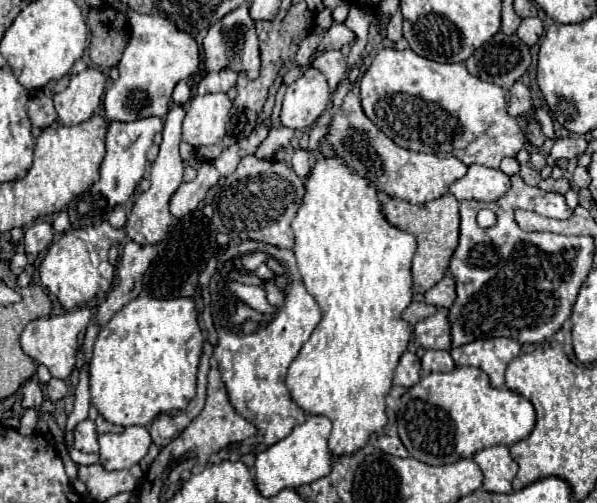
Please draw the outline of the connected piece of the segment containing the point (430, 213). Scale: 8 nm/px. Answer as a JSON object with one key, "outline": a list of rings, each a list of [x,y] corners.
{"outline":[[[444,194],[438,200],[424,202],[424,204],[410,204],[400,198],[390,198],[388,202],[382,204],[384,216],[390,224],[396,228],[402,228],[406,232],[412,232],[418,240],[416,256],[412,262],[412,276],[414,276],[414,292],[424,294],[430,290],[434,284],[438,284],[450,266],[450,258],[454,250],[458,248],[460,240],[460,210],[458,210],[458,200],[452,194]]]}

